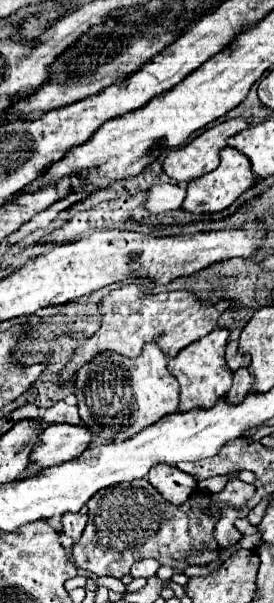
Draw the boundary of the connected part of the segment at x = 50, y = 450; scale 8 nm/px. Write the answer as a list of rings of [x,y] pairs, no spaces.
[[[50,424],[40,436],[36,452],[32,452],[32,462],[46,468],[72,460],[88,448],[92,436],[94,432],[84,424]]]

